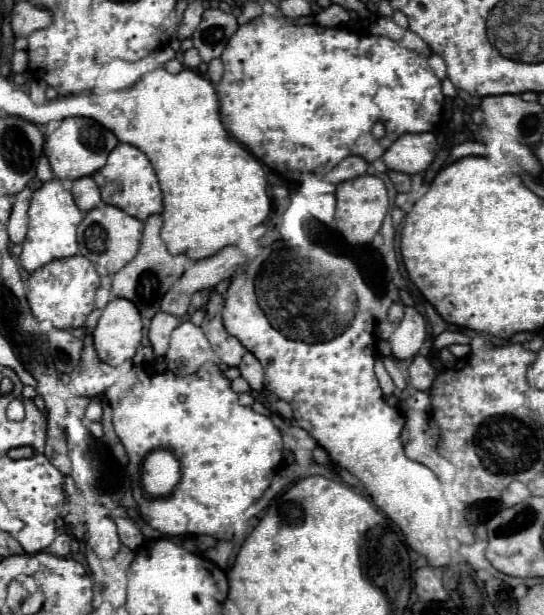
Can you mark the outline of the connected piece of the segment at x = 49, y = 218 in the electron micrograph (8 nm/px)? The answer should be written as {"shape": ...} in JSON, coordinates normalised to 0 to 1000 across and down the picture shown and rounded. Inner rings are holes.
{"shape":[[[97,289],[90,296],[79,296],[57,322],[53,335],[53,377],[42,393],[42,410],[35,416],[39,433],[50,442],[61,442],[75,436],[79,429],[105,423],[105,420],[123,420],[142,413],[142,367],[153,358],[156,345],[149,345],[134,325],[134,315],[116,306],[112,293]]]}

